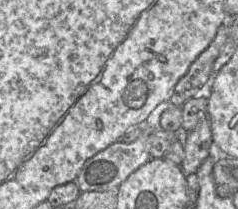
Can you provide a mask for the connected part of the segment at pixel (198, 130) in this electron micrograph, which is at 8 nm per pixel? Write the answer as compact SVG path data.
M208 116L188 133L181 133L185 151L180 165L186 177L196 173L204 160L213 152L213 137Z

